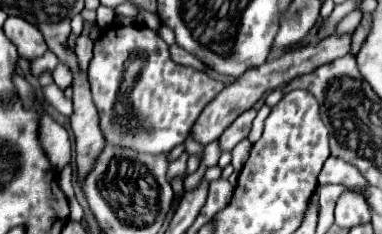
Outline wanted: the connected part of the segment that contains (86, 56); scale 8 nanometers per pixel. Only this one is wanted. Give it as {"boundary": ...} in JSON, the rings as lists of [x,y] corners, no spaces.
{"boundary":[[[86,21],[86,25],[84,25],[84,31],[82,31],[82,35],[78,37],[78,47],[76,47],[76,57],[78,57],[78,67],[86,73],[86,69],[88,69],[88,63],[90,63],[90,59],[92,59],[92,41],[88,39],[88,31],[90,31],[90,27],[92,27],[94,23],[88,23]]]}

